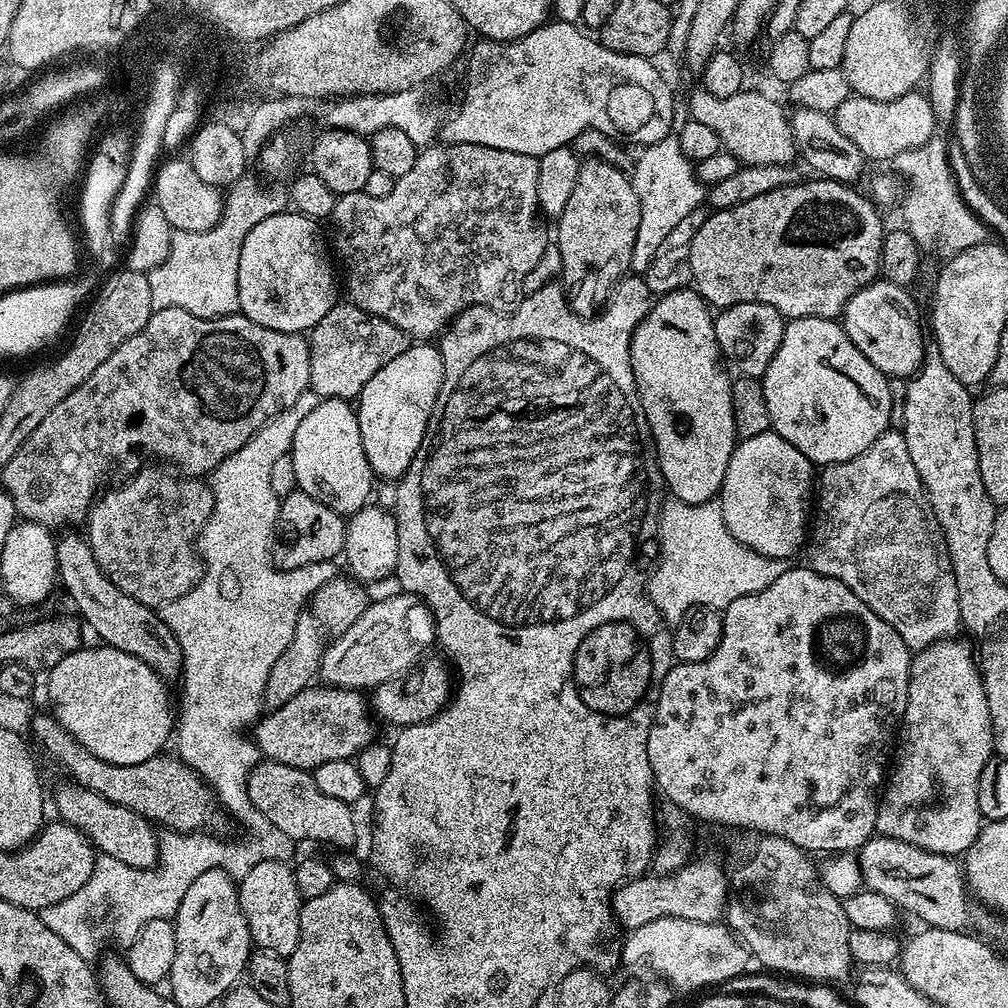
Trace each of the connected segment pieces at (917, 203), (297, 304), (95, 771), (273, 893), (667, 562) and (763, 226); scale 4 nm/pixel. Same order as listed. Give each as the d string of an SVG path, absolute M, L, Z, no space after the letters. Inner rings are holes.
M933 135L922 146L907 148L894 161L894 172L908 183L908 193L903 193L903 227L917 240L921 249L933 248L940 258L956 256L970 246L978 246L989 239L990 232L969 209L960 196L959 187L948 164L948 140Z
M281 210L270 218L262 218L250 234L246 234L246 242L242 246L242 254L238 258L238 294L240 295L239 311L258 326L266 326L279 332L307 333L338 302L336 296L336 280L332 277L332 268L320 257L316 249L317 225L308 216L295 210Z
M51 714L33 718L32 736L34 744L36 739L35 747L40 747L62 771L69 772L75 783L94 790L94 794L102 794L102 798L110 802L142 814L153 825L173 832L204 832L222 817L222 809L207 782L175 755L161 754L146 762L138 762L138 766L102 762L102 758L90 754L90 750L77 742Z
M282 860L258 862L245 876L238 880L238 902L246 918L246 926L255 947L274 950L274 954L288 957L298 946L300 933L300 905L302 897L298 882L294 882L293 865Z
M668 498L660 506L660 555L646 591L665 622L669 626L675 626L682 622L682 614L686 614L688 608L696 604L717 610L728 608L730 602L734 602L734 598L766 590L766 586L770 586L770 582L775 582L781 574L786 574L789 567L789 561L782 558L766 558L750 550L750 546L742 546L742 542L738 542L738 538L734 538L734 534L726 530L726 518L722 518L722 510L716 500L687 504L675 498Z
M811 178L803 184L797 182L788 184L785 188L778 190L770 190L768 194L762 194L758 198L750 198L750 202L742 202L733 208L722 208L713 211L703 222L699 230L694 234L692 245L690 246L690 270L692 271L692 284L697 292L708 292L708 303L713 309L728 308L732 304L740 304L740 296L744 296L744 292L784 292L784 276L788 276L788 256L776 256L776 252L780 252L780 248L772 248L772 260L768 260L768 248L764 248L764 232L768 232L768 236L792 236L792 232L800 232L800 228L804 228L804 232L808 232L808 284L804 284L804 288L800 288L800 292L796 292L796 288L788 288L788 318L797 320L803 316L813 316L814 318L826 318L827 320L836 320L843 313L844 303L852 297L858 290L862 290L871 284L873 280L880 276L880 251L882 250L882 242L884 241L884 233L886 224L880 221L877 205L873 204L871 199L865 195L859 196L855 192L855 187L847 184L840 184L837 180L826 180L823 178ZM776 260L784 260L784 268L776 268Z

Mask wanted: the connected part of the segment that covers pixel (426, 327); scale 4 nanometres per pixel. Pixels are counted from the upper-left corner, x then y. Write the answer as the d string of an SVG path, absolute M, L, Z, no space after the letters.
M442 144L428 146L417 155L414 166L406 170L406 174L396 177L394 190L386 194L386 198L370 198L364 191L346 194L337 199L332 208L330 223L332 223L332 244L344 263L344 280L348 283L347 299L357 304L362 310L374 314L378 318L386 318L398 330L402 330L417 341L424 342L437 334L443 333L446 325L453 320L458 313L467 308L473 308L481 304L487 308L508 310L521 299L524 279L534 266L538 266L538 258L546 250L550 243L550 236L536 225L538 217L538 170L540 161L537 157L526 154L510 154L510 150L494 150L483 148L477 144Z

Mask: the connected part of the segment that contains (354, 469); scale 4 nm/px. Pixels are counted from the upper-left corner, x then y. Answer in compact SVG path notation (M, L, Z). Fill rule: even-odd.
M324 398L311 405L306 418L298 422L298 430L294 430L290 455L294 462L297 489L310 494L310 498L318 498L322 506L330 506L330 510L347 518L371 501L368 499L372 496L374 473L372 467L368 465L366 450L362 450L362 434L358 426L356 408L349 401Z

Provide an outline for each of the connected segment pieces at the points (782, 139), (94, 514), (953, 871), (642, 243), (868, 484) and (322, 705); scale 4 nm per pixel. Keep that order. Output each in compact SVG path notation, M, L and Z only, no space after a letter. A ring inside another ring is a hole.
M696 86L686 96L689 117L710 126L710 130L718 134L721 149L734 154L741 165L792 164L798 153L789 113L784 113L784 108L778 101L771 100L760 92L748 91L730 94L730 98L716 98L710 94L710 90Z
M168 466L156 467L160 468L144 468L134 473L125 484L97 495L88 509L86 539L94 550L98 566L107 574L110 582L118 586L118 590L130 594L130 598L138 598L138 602L146 606L160 610L196 587L204 575L204 561L200 559L196 543L212 513L212 489L203 479L185 476Z
M876 834L858 849L858 859L863 887L869 892L882 894L897 909L904 911L905 908L906 911L913 912L921 920L921 925L955 932L971 932L981 938L993 938L992 936L999 934L1001 917L970 895L968 886L964 883L964 869L953 857L934 854L913 844Z
M669 134L656 143L645 145L630 179L639 200L638 233L631 254L630 270L643 274L649 268L650 259L654 256L663 239L675 226L690 214L699 209L705 201L706 188L696 176L693 163L682 154L681 144L674 134ZM700 203L700 204L699 204Z
M886 431L870 442L862 454L819 469L814 484L814 511L806 536L807 552L807 567L850 586L882 622L895 630L909 650L929 648L934 642L955 637L961 631L958 586L954 582L946 538L922 486L922 478L914 470L903 431Z
M316 687L303 688L294 694L294 698L290 698L290 702L286 702L286 706L273 708L255 721L254 739L263 759L311 770L322 766L322 762L352 760L357 752L377 739L377 725L363 691Z

